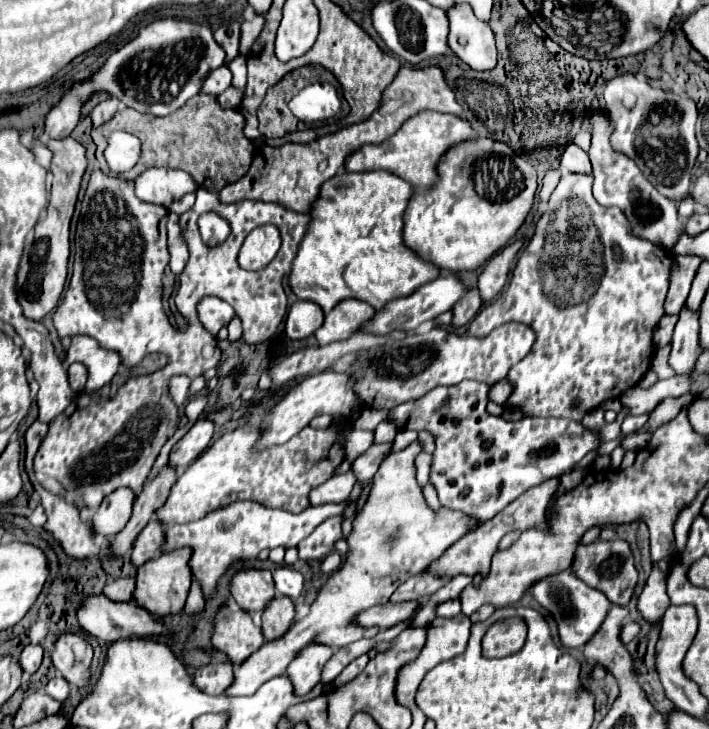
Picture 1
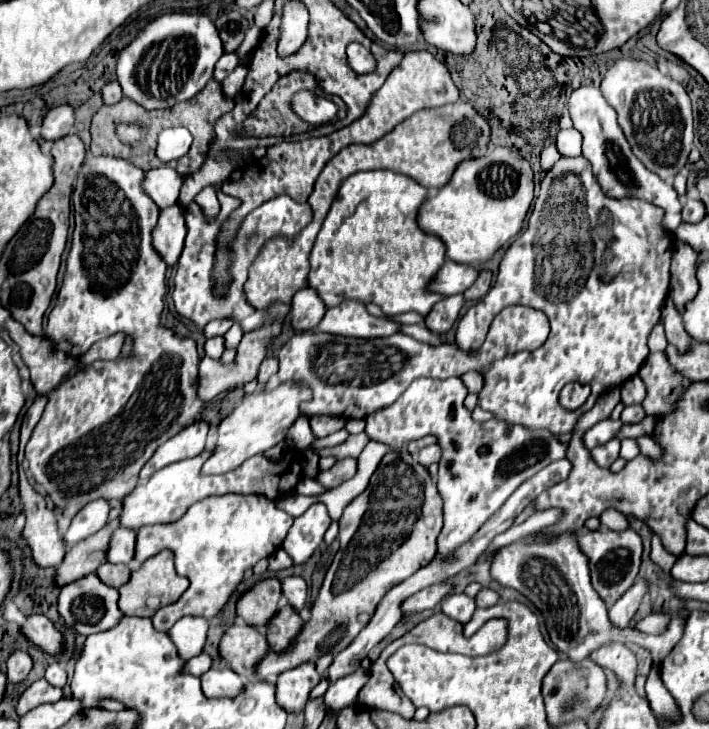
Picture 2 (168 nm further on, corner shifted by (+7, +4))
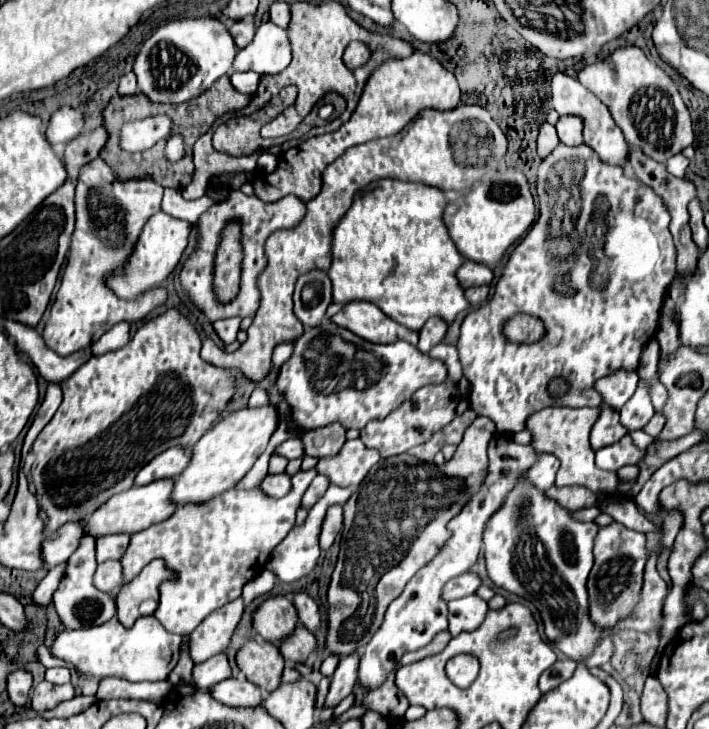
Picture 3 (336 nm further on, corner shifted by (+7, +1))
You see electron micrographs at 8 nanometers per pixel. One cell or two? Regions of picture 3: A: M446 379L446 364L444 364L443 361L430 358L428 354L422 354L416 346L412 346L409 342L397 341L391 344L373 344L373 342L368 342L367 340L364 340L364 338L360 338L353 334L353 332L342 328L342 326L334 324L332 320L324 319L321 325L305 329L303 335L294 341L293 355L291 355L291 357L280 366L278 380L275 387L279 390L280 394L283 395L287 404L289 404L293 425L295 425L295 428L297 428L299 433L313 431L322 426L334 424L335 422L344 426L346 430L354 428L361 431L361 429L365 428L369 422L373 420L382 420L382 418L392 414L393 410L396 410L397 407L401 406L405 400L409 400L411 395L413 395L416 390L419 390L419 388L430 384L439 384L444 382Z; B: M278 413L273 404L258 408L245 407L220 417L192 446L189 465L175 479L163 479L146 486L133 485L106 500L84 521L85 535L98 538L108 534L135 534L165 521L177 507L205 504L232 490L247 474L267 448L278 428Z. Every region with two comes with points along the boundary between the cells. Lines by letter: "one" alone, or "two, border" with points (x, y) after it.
A: one
B: two, border (174, 479), (168, 497), (178, 506)

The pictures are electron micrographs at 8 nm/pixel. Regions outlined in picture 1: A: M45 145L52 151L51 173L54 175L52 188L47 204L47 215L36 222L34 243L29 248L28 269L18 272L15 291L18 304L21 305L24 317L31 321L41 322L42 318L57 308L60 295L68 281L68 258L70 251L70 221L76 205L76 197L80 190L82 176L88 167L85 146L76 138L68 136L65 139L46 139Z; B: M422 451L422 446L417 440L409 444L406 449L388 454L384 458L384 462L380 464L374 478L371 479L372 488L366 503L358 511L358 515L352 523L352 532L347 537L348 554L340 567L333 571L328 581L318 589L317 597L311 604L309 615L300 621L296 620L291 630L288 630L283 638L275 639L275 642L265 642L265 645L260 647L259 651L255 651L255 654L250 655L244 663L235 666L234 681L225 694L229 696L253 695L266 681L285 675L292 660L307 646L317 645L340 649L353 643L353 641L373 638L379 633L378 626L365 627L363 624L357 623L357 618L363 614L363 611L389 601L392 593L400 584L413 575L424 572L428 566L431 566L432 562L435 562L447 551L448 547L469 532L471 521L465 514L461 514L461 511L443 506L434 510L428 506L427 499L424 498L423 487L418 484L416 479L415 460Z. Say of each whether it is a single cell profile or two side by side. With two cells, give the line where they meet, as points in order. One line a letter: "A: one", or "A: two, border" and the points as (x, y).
A: one
B: one

